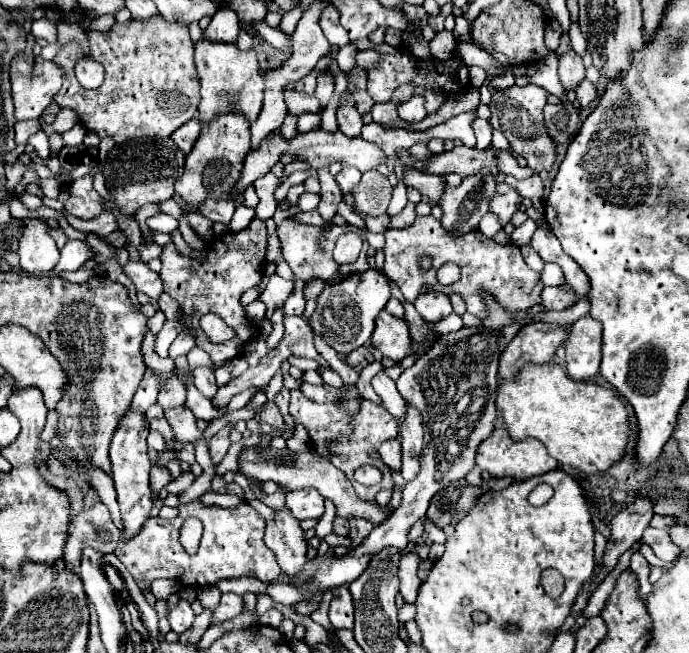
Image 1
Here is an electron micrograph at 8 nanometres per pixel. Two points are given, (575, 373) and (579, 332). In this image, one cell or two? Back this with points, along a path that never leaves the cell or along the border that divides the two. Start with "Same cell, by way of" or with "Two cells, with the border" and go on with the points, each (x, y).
Same cell, by way of (579, 369)

